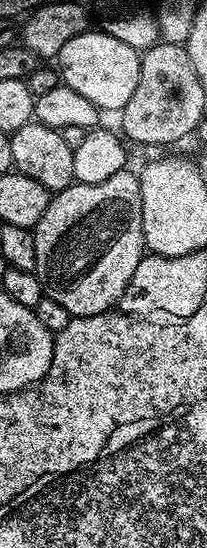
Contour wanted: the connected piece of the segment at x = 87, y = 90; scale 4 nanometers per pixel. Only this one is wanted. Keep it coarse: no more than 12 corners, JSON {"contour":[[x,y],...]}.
{"contour":[[109,33],[74,35],[60,80],[101,111],[138,87],[141,50]]}

